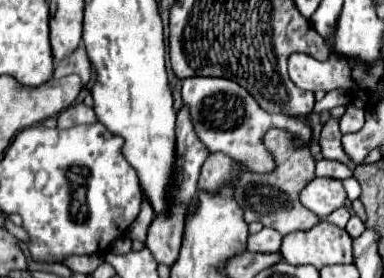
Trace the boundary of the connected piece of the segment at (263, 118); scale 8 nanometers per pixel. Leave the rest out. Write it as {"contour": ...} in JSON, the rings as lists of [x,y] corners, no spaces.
{"contour":[[[191,77],[183,79],[183,101],[191,107],[191,117],[199,139],[209,147],[211,153],[221,151],[247,165],[253,173],[269,173],[273,169],[273,157],[263,147],[261,139],[271,127],[287,129],[301,143],[309,143],[309,125],[289,115],[271,115],[263,111],[257,101],[235,81],[219,77]]]}

